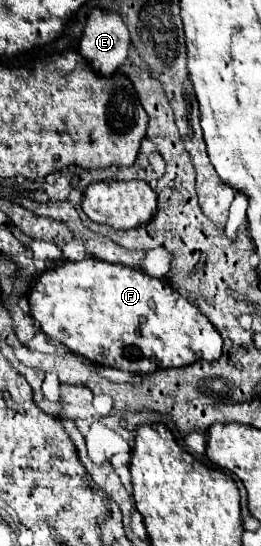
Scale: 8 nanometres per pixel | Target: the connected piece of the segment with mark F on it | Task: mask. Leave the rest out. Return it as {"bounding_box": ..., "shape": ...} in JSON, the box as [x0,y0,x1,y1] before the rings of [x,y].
{"bounding_box":[28,258,222,374],"shape":[[[98,258],[80,262],[68,260],[34,278],[28,292],[28,304],[30,316],[40,324],[40,330],[48,338],[100,366],[118,368],[132,374],[150,374],[162,368],[188,366],[202,358],[216,360],[222,354],[222,338],[216,326],[172,286],[138,268],[110,264]]]}

